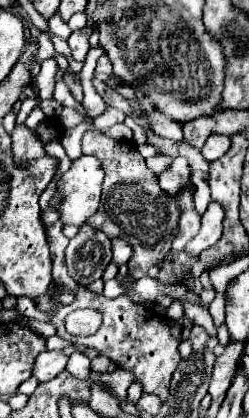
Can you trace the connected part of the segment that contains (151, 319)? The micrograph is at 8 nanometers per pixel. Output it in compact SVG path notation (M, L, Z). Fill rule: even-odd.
M58 220L54 222L50 228L48 228L48 242L50 242L50 252L52 252L52 278L54 282L70 288L74 294L76 294L76 300L74 304L70 306L60 306L60 308L54 308L50 314L52 314L52 324L56 326L58 330L58 336L60 338L66 338L66 340L72 340L76 344L86 344L86 346L92 346L92 348L98 348L104 356L108 356L112 362L116 362L120 368L124 370L130 370L136 374L136 380L142 384L144 392L148 394L156 394L160 400L166 400L168 398L168 390L170 390L170 378L172 378L172 372L176 370L178 362L180 362L180 352L178 352L178 344L180 340L176 340L174 336L170 336L170 326L164 324L162 318L158 316L152 316L148 308L142 308L138 304L134 304L126 294L110 300L102 294L94 294L90 292L88 288L84 286L78 286L70 276L68 276L68 270L66 270L66 258L64 258L64 250L68 246L68 238L64 236L62 232L64 224ZM76 308L96 308L102 312L104 316L104 322L100 326L100 330L88 338L78 338L78 336L70 336L64 328L64 318L70 314L70 310L76 310Z

